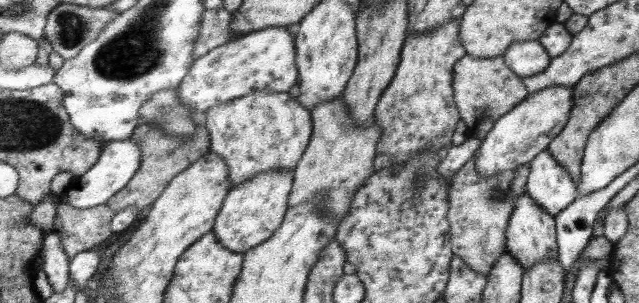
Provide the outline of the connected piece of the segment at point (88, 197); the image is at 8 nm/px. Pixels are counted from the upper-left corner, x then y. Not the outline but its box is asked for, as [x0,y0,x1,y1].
[66,136,143,209]

